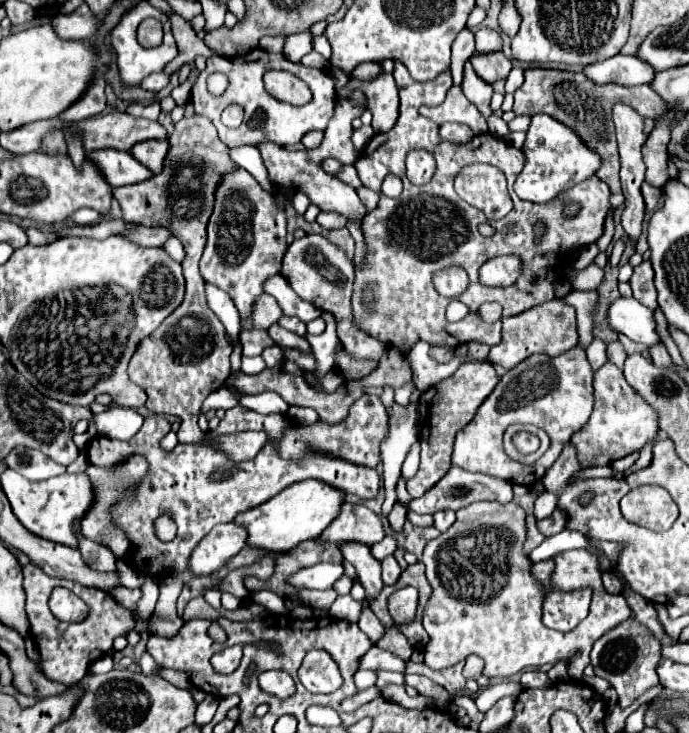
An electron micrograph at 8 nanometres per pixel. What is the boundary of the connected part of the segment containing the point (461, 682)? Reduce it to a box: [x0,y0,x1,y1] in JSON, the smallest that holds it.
[406,662,466,694]

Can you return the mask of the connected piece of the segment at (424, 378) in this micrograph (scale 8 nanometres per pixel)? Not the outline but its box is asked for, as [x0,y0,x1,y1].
[406,342,456,392]

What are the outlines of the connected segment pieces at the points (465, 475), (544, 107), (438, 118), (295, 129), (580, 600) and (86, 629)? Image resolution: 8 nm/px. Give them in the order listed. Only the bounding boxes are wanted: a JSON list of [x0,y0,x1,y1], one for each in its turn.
[[404,468,512,514],[514,68,668,194],[421,86,488,134],[190,48,336,148],[542,590,592,632],[22,564,136,686]]

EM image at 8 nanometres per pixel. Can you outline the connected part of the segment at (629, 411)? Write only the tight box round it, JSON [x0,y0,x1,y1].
[570,362,658,468]

